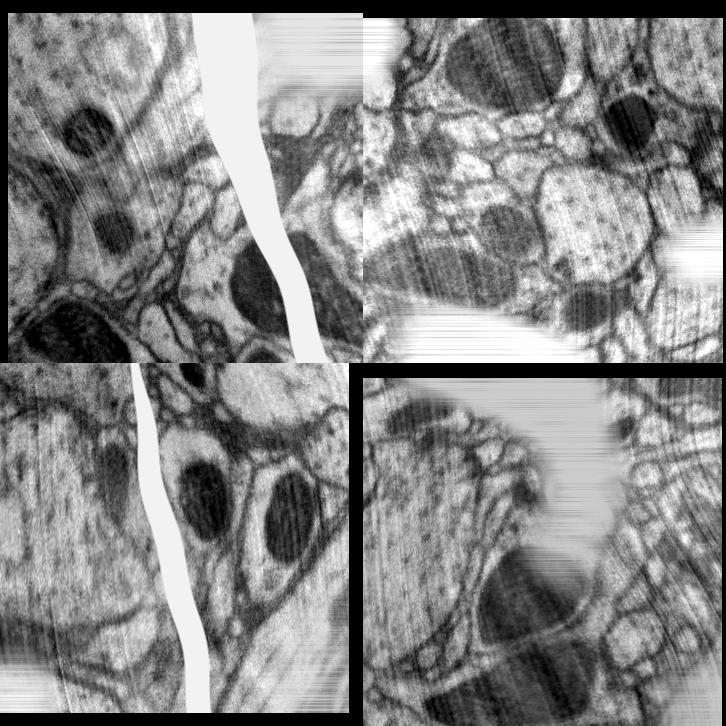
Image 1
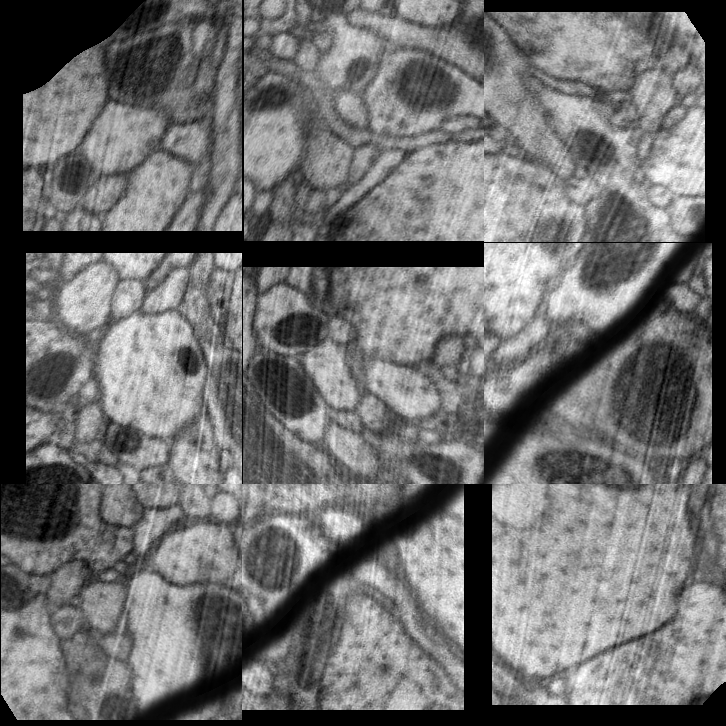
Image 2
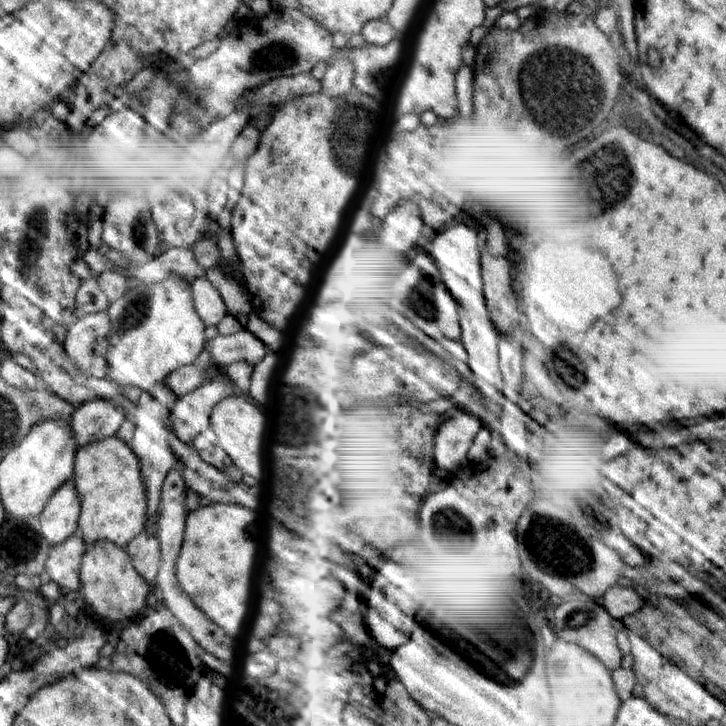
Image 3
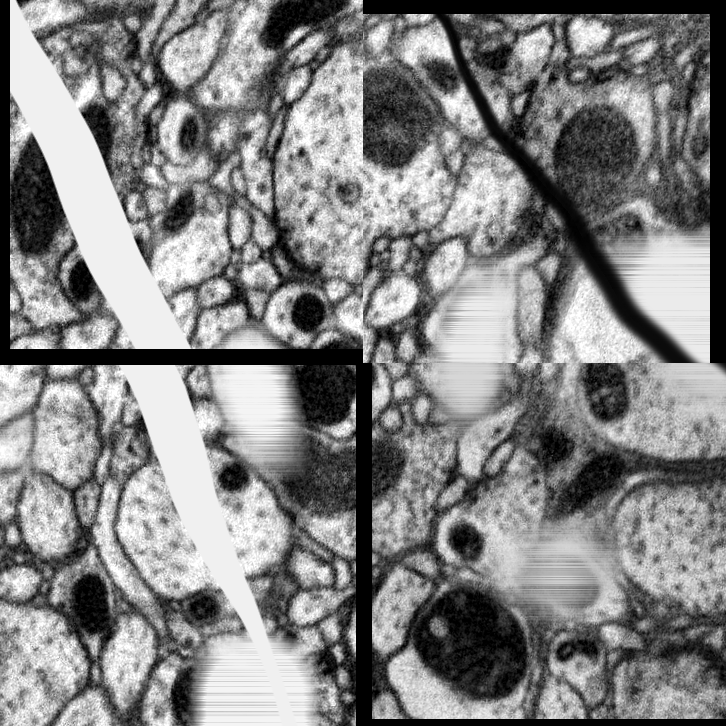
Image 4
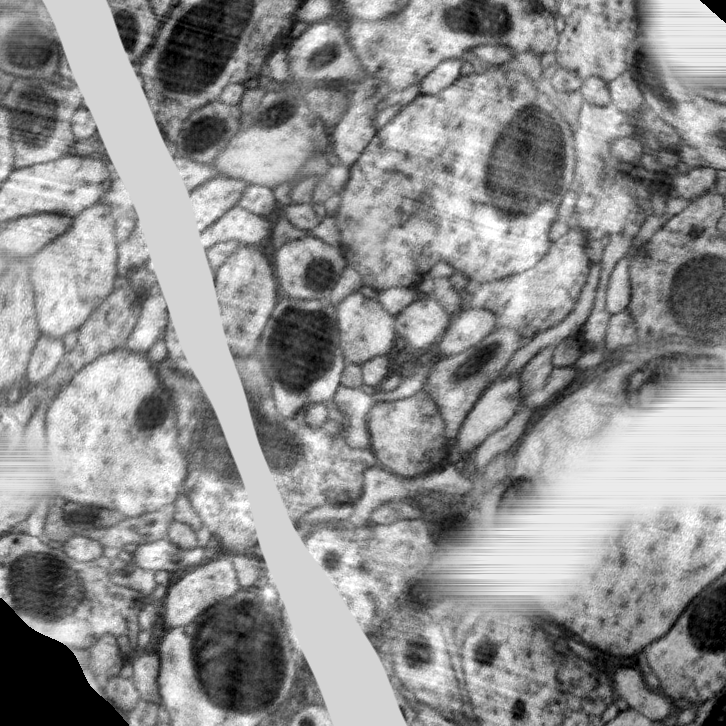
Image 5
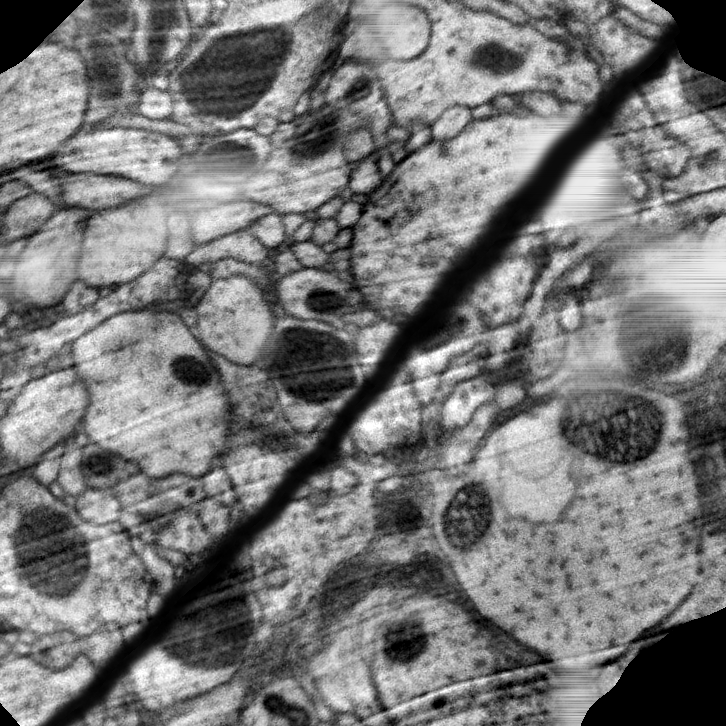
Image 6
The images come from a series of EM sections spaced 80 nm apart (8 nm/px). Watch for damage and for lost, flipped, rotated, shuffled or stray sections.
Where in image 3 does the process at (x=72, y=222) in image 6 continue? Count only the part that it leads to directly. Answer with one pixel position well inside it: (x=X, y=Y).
(x=112, y=588)

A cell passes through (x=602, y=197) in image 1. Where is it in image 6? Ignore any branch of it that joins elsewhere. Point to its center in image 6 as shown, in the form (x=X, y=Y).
(x=157, y=402)

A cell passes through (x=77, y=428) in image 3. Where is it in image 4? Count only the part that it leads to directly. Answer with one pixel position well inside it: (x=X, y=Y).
(x=81, y=344)

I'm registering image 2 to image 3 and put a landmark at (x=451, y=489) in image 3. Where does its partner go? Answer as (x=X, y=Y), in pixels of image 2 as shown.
(x=304, y=538)

